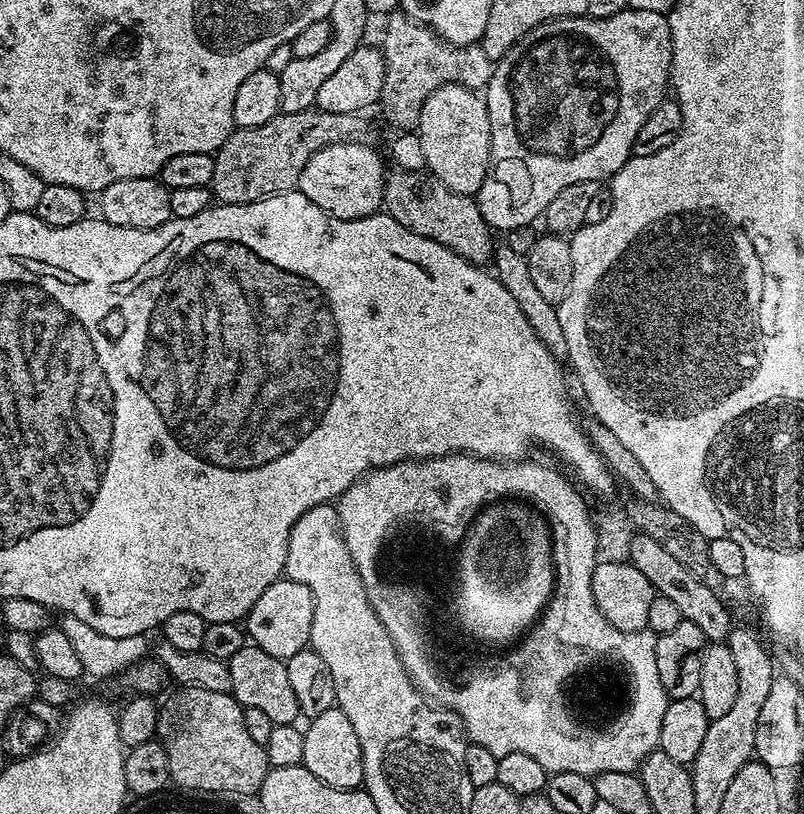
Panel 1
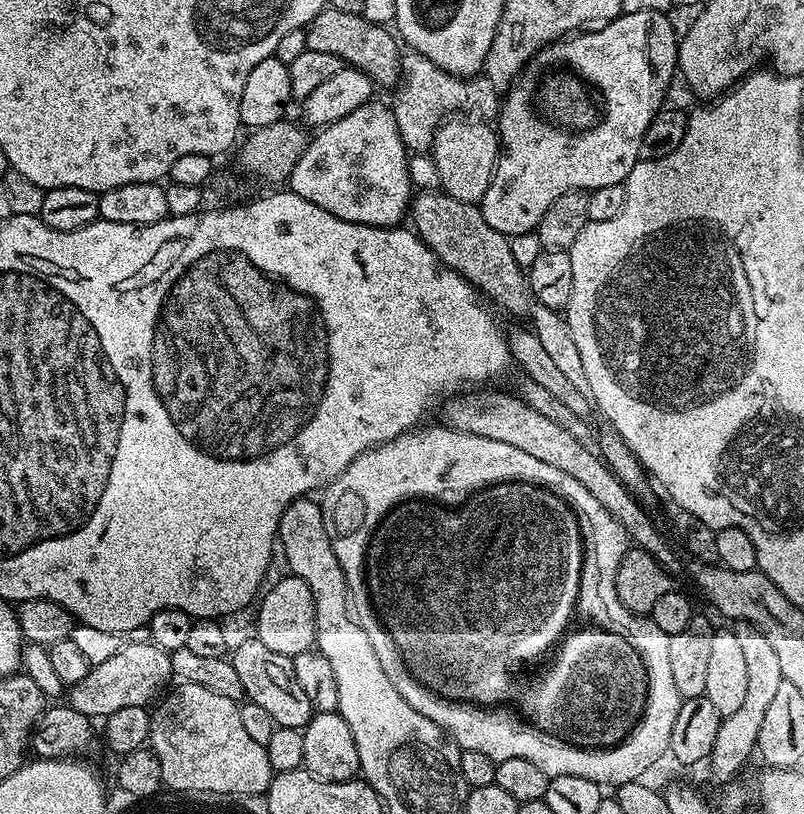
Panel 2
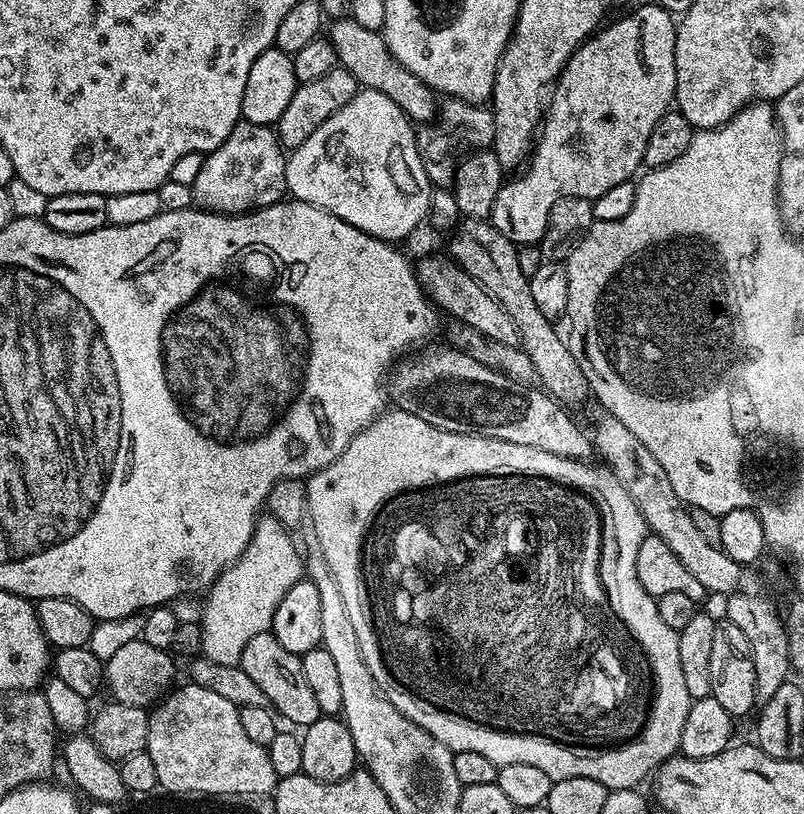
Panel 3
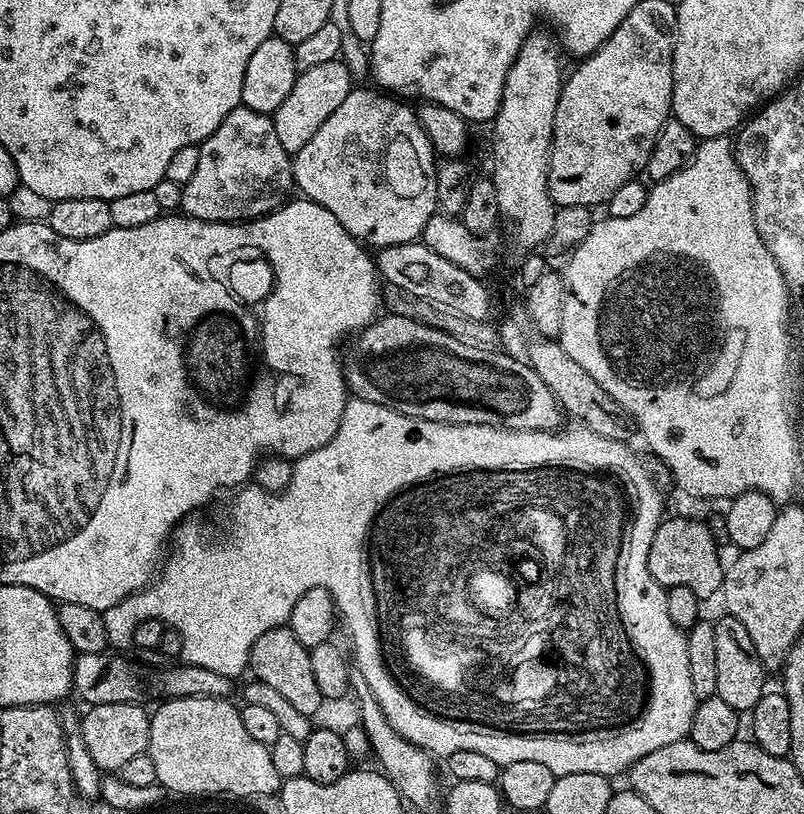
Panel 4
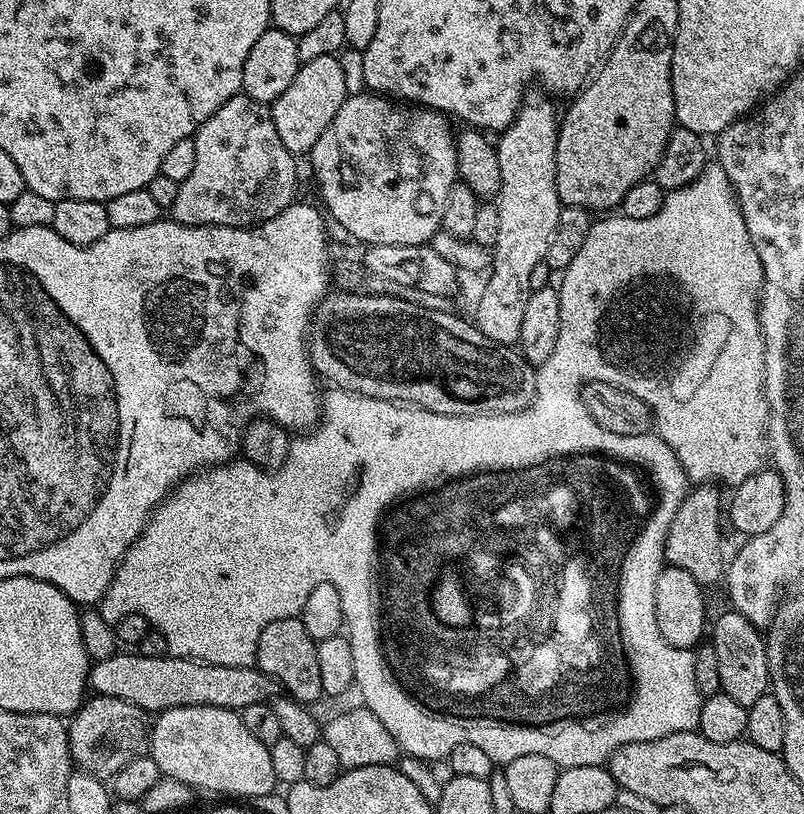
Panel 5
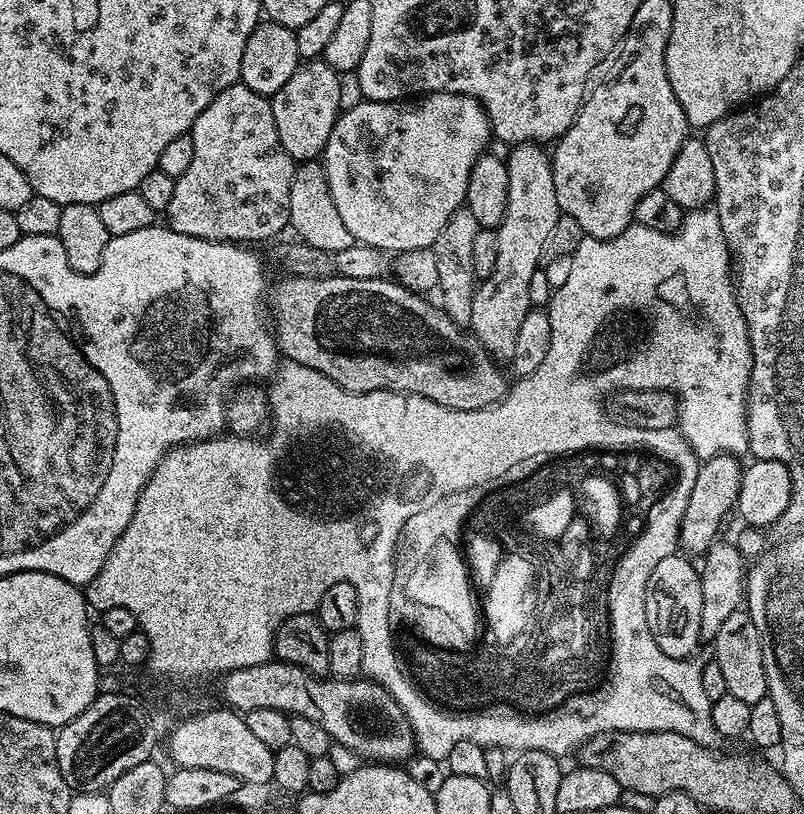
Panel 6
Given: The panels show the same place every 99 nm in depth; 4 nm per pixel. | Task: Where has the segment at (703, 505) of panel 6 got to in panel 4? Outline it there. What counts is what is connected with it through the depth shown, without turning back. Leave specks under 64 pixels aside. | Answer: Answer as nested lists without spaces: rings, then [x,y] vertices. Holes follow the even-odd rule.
[[[676,516],[673,520],[665,519],[654,534],[654,542],[650,545],[650,574],[665,589],[674,586],[686,586],[686,590],[694,590],[696,597],[704,602],[724,587],[725,565],[720,564],[721,549],[712,537],[711,530],[703,519],[687,520],[684,516]]]

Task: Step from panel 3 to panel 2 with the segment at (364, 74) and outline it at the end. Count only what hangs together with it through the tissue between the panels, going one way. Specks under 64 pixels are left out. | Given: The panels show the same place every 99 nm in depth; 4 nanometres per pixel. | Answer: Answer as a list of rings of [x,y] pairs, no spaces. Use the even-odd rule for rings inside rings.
[[[323,8],[303,29],[309,52],[334,54],[350,68],[357,68],[372,80],[373,85],[391,89],[400,78],[402,44],[385,25],[370,22],[359,11],[343,12],[340,8]]]

